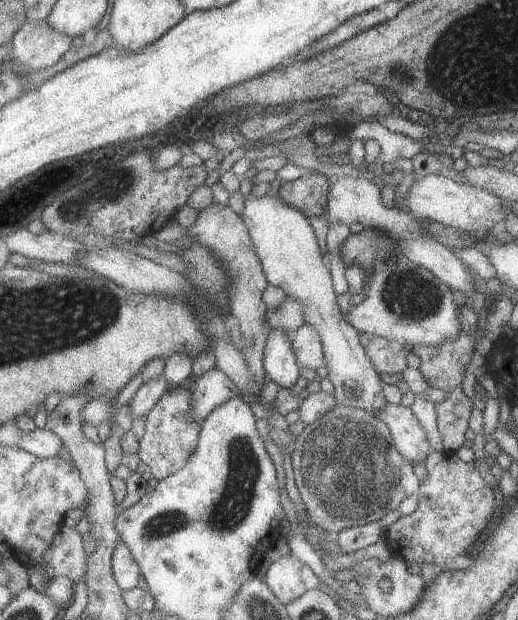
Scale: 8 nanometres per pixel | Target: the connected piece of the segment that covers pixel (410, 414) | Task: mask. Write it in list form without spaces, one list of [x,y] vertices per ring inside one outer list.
[[[388,402],[388,405],[375,416],[391,429],[395,446],[408,463],[425,463],[433,448],[428,441],[426,429],[414,415],[413,407]]]

